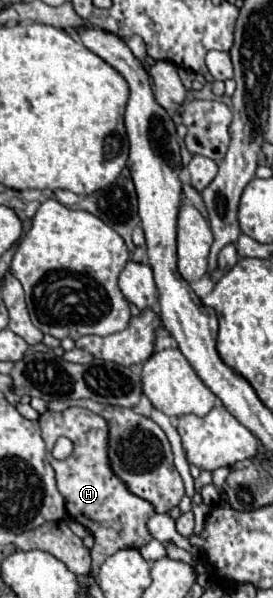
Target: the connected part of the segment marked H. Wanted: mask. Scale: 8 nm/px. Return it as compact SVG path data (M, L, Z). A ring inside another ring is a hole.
M69 407L61 413L45 411L39 417L39 423L41 423L43 441L47 447L47 461L55 469L59 493L65 497L65 509L71 519L87 527L91 535L95 537L95 545L91 547L91 557L93 557L91 575L97 577L99 565L109 555L113 555L119 549L141 547L151 541L151 535L145 523L149 517L155 515L153 505L129 493L125 483L111 473L109 461L107 461L107 423L101 415L95 415L83 407ZM61 435L69 437L75 449L67 459L57 461L51 457L51 449Z

